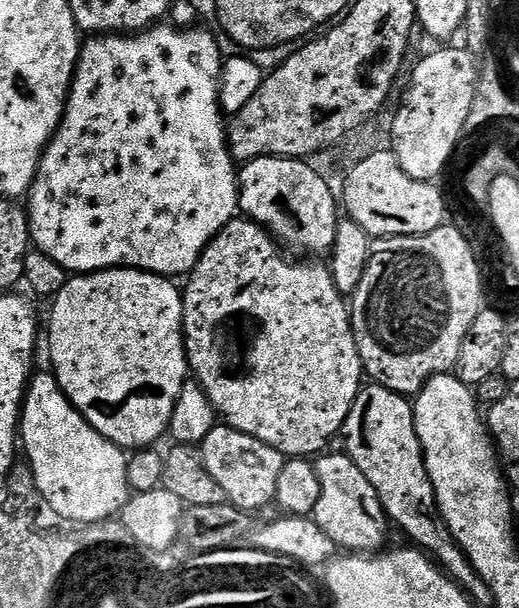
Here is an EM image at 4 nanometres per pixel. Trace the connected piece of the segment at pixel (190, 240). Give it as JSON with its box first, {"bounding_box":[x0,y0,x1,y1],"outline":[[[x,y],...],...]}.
{"bounding_box":[25,26,240,277],"outline":[[[152,26],[134,34],[95,34],[82,41],[75,76],[71,80],[67,105],[63,111],[63,121],[44,148],[35,181],[31,183],[31,191],[25,197],[32,245],[57,262],[68,274],[106,272],[109,268],[138,268],[141,272],[153,272],[156,276],[186,277],[195,269],[213,237],[230,220],[236,219],[240,211],[237,162],[231,157],[227,143],[229,128],[225,123],[225,113],[219,107],[219,75],[225,57],[219,49],[216,33],[206,32],[203,26],[163,27]]]}

